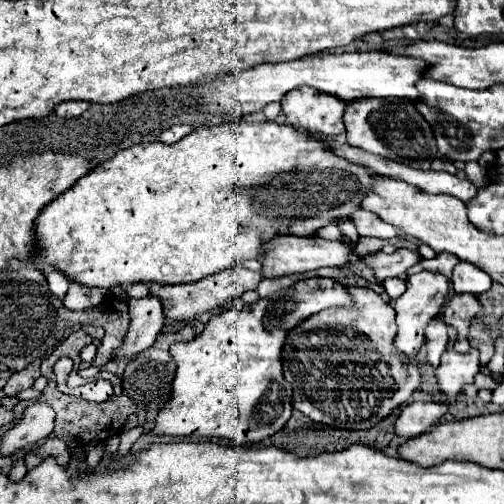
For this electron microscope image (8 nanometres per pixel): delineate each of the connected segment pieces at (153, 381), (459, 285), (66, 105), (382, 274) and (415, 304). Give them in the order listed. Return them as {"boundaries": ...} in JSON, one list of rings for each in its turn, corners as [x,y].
{"boundaries":[[[[183,326],[179,332],[161,332],[151,348],[145,352],[139,352],[131,362],[125,366],[123,374],[123,392],[137,404],[137,408],[145,410],[147,414],[157,414],[157,410],[169,400],[171,396],[171,382],[175,376],[175,362],[169,354],[169,346],[173,342],[189,342],[195,338],[195,328],[193,326]]],[[[457,264],[453,268],[451,284],[455,292],[471,292],[471,294],[481,294],[491,288],[489,276],[481,272],[481,268],[473,268],[473,264]]],[[[61,102],[57,108],[55,108],[55,114],[59,118],[71,118],[71,116],[79,116],[81,112],[85,112],[91,104],[89,102]]],[[[395,250],[391,256],[387,256],[385,252],[377,252],[375,256],[367,256],[363,258],[363,262],[367,262],[375,276],[379,280],[385,280],[385,278],[395,278],[399,274],[403,274],[407,268],[411,268],[413,264],[417,264],[421,260],[421,254],[419,252],[413,252],[413,250]]],[[[419,272],[415,276],[407,278],[407,290],[393,300],[393,308],[397,312],[397,336],[395,336],[395,348],[405,354],[409,360],[413,360],[423,344],[423,332],[427,324],[443,310],[449,296],[449,278],[439,272]]]]}

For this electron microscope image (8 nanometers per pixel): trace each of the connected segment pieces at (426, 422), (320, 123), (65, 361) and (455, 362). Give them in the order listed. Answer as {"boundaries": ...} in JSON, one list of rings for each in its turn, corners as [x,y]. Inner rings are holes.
{"boundaries":[[[[407,404],[395,422],[397,434],[403,438],[415,438],[423,432],[429,432],[445,414],[445,404]]],[[[305,86],[289,92],[289,96],[281,100],[281,108],[285,122],[291,126],[331,138],[345,132],[345,104],[341,104],[337,96],[329,96]]],[[[61,358],[57,360],[57,364],[53,364],[53,374],[55,374],[55,382],[57,382],[57,388],[61,392],[65,392],[65,380],[67,380],[67,374],[71,370],[71,360],[69,358]]],[[[471,348],[467,354],[449,350],[441,356],[441,366],[435,370],[437,382],[447,396],[459,396],[463,384],[471,384],[479,372],[479,350]]]]}

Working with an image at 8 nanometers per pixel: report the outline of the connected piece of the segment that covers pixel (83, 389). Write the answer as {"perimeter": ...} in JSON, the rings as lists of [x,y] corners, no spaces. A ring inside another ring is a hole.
{"perimeter":[[[93,380],[93,382],[83,384],[79,388],[67,390],[67,394],[73,394],[73,396],[85,398],[85,400],[93,400],[93,402],[105,402],[111,398],[113,386],[109,380]]]}

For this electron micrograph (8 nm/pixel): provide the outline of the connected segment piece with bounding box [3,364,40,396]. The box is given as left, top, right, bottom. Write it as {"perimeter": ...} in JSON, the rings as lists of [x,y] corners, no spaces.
{"perimeter":[[[33,364],[33,366],[27,366],[27,368],[21,370],[21,372],[13,372],[13,376],[11,376],[9,382],[5,384],[3,392],[5,392],[7,396],[15,396],[17,392],[21,392],[21,390],[25,390],[25,388],[31,388],[39,376],[39,366],[35,366],[35,364]]]}

